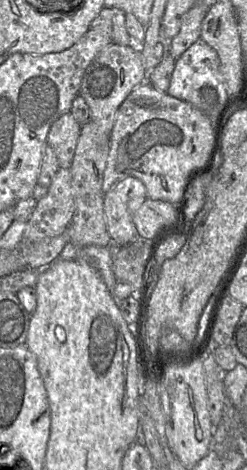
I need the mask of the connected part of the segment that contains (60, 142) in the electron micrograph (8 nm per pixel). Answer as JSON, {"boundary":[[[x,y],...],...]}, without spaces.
{"boundary":[[[71,112],[60,116],[51,125],[47,136],[47,144],[53,148],[59,168],[71,167],[81,127]]]}

